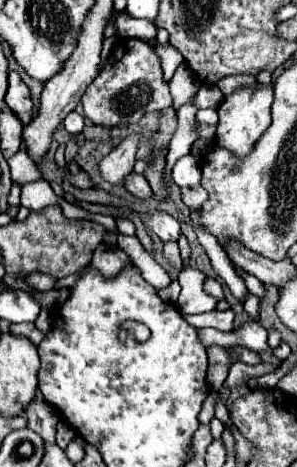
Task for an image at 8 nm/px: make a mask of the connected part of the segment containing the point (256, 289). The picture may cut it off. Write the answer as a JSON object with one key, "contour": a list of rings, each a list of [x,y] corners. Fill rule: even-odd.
{"contour":[[[244,273],[244,283],[246,283],[246,287],[248,287],[248,291],[252,293],[252,295],[256,295],[256,297],[264,297],[266,295],[266,289],[264,289],[264,285],[254,277],[254,275],[250,275],[250,273]]]}

